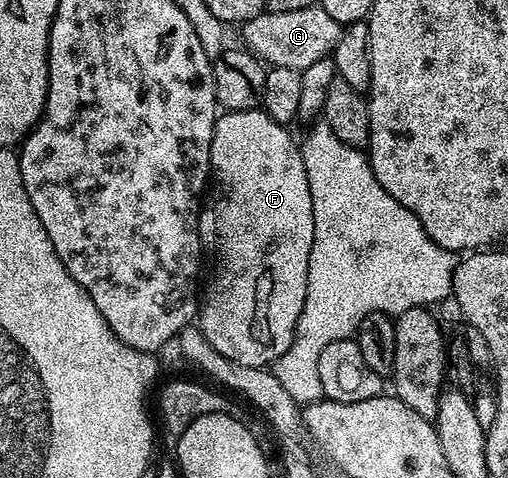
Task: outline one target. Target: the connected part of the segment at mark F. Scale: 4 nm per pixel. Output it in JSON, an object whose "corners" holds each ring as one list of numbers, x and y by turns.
{"corners":[[263,109,225,111,218,114,217,124,211,137,209,170,212,183,211,195,213,191,214,203,210,207,209,204,202,206,197,228,201,234,201,245,207,256,208,266,209,263,213,266,213,272,209,275,209,284,205,287,205,295,203,287,203,294,199,299,199,326,207,337,207,341,211,341,211,345,215,349,219,349,219,353,223,353,223,357,248,367,268,368,276,363,279,357,283,357,283,353,287,353,287,349,291,349,291,341,295,337,299,315,303,313,303,301,307,301,307,269,311,261,311,245,315,237,315,217,313,216,311,189,307,185,307,169,303,165,301,148,298,140,296,138,293,140,289,136,289,130,288,126,276,123]]}

